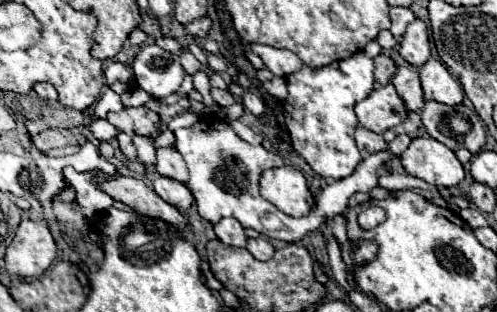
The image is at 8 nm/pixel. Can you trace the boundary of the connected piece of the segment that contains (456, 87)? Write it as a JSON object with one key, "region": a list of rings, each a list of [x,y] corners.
{"region":[[[430,58],[420,68],[420,80],[426,100],[434,100],[440,104],[456,106],[464,98],[462,84],[446,70],[446,66],[434,58]]]}

